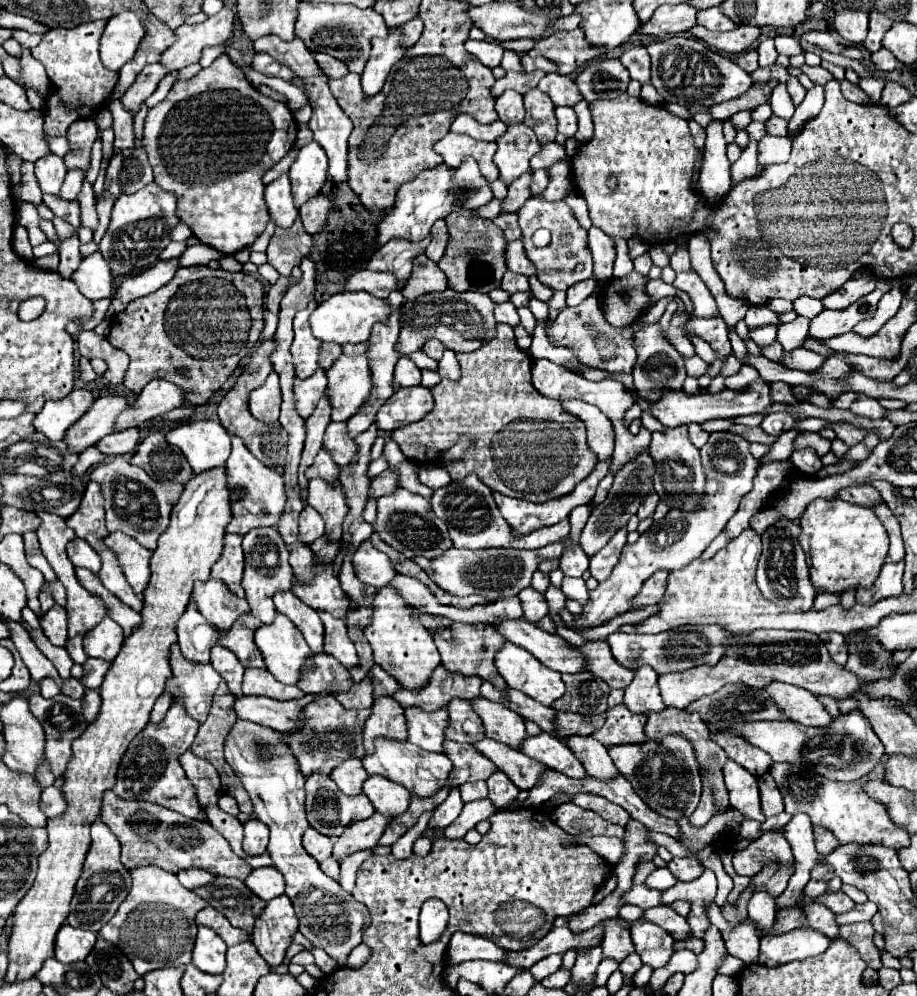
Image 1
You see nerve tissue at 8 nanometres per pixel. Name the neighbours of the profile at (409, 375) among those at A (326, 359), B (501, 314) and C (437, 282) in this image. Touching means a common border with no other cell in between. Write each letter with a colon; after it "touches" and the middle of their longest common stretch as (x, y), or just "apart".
A: apart
B: apart
C: apart

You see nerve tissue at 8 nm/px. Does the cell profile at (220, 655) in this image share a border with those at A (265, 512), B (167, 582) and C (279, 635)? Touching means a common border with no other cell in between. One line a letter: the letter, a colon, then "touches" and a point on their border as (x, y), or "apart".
A: apart
B: apart
C: apart

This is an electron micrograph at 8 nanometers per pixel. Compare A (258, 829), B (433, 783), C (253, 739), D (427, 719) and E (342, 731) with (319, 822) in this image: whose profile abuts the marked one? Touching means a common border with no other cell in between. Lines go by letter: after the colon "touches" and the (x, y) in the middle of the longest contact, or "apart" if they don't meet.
A: apart
B: apart
C: touches (304, 803)
D: apart
E: touches (319, 773)

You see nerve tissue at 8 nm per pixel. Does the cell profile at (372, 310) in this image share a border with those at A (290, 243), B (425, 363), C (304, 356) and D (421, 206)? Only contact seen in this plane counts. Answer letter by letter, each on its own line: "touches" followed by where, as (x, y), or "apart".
A: apart
B: apart
C: touches (310, 325)
D: apart

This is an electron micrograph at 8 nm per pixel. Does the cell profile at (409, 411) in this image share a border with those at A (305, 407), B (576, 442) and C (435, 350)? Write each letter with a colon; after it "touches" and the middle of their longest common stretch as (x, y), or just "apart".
A: apart
B: touches (420, 419)
C: apart

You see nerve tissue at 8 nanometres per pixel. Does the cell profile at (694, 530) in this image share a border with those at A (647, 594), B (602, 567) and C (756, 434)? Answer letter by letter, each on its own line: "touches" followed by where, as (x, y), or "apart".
A: touches (646, 581)
B: touches (615, 564)
C: touches (739, 435)

